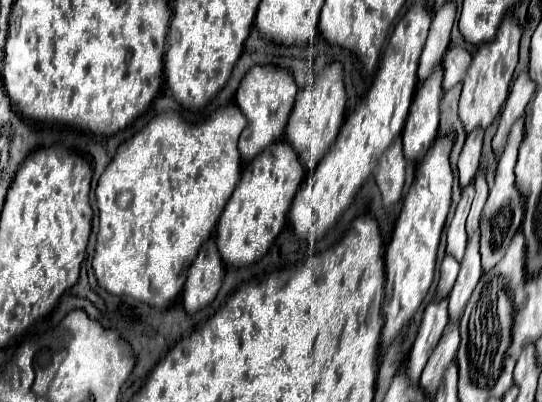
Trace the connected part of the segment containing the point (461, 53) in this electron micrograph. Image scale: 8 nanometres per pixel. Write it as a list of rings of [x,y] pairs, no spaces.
[[[452,45],[448,49],[448,55],[444,55],[444,63],[442,63],[442,67],[444,67],[444,91],[452,89],[456,83],[460,83],[464,79],[464,73],[466,73],[470,61],[472,61],[472,55],[466,49],[456,47],[456,45]]]

